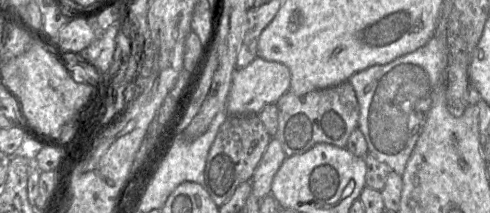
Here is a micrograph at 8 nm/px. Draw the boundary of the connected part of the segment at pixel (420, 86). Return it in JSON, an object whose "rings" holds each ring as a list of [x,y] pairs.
{"rings":[[[434,34],[422,47],[384,65],[374,65],[354,73],[348,81],[355,90],[359,103],[358,128],[365,137],[368,152],[378,161],[386,163],[402,176],[407,162],[421,134],[427,113],[432,104],[432,94],[446,77],[448,45],[446,34]]]}

